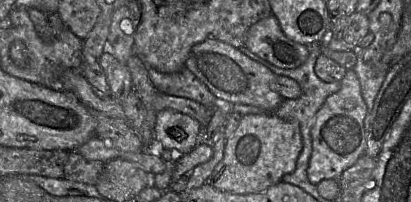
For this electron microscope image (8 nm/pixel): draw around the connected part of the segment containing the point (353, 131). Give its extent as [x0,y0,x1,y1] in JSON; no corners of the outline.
[307,69,368,185]

